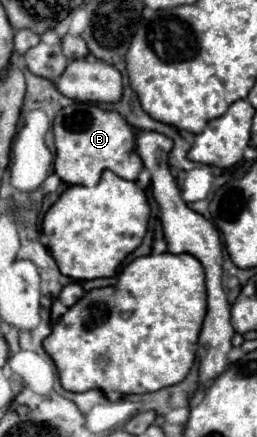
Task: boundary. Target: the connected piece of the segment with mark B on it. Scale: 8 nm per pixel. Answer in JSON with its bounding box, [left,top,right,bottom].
[54,102,144,186]

